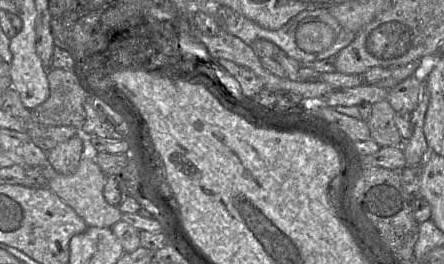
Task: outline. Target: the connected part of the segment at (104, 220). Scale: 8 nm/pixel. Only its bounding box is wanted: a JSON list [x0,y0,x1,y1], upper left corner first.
[49,153,122,228]

